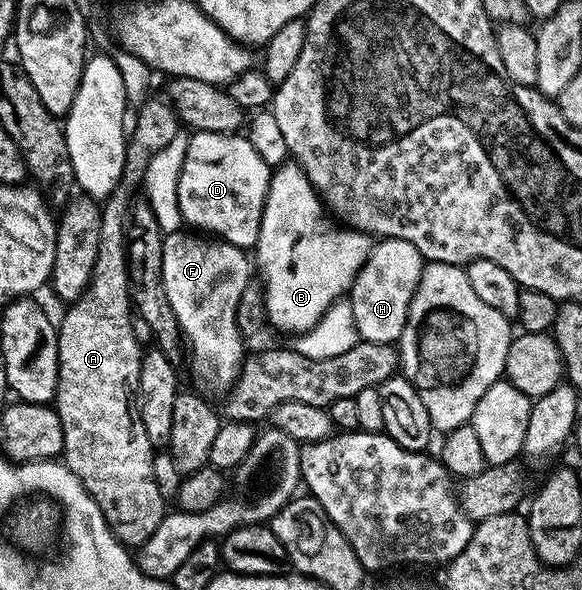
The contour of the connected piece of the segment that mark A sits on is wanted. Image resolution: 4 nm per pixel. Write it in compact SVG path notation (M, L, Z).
M148 98L135 112L136 121L131 121L127 137L125 168L116 188L102 204L98 258L92 277L87 290L58 324L58 386L54 401L62 422L63 463L98 502L110 530L125 546L147 542L166 515L166 497L158 490L158 482L154 482L154 449L134 403L142 347L132 329L134 305L128 291L130 201L137 195L136 188L138 192L144 183L150 158L182 132L176 109L167 99Z

